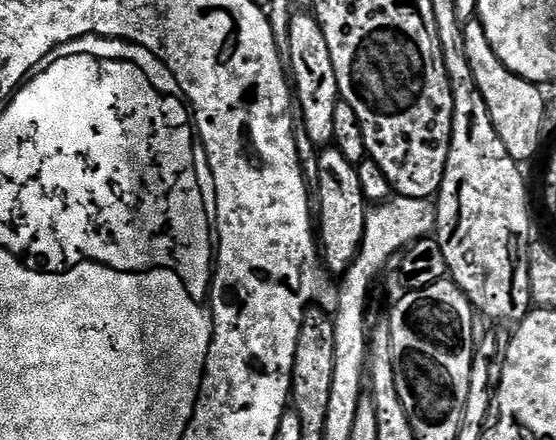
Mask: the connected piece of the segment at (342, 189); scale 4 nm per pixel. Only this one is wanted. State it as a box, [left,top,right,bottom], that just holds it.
[315,149,370,277]

